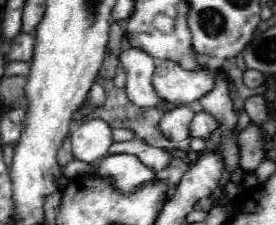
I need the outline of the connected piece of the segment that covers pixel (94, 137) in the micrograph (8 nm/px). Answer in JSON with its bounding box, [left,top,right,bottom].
[70,118,114,162]

